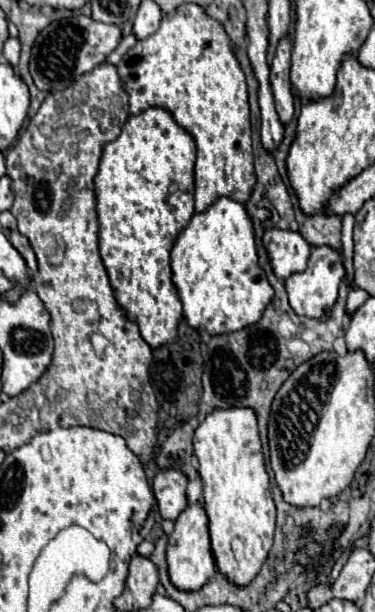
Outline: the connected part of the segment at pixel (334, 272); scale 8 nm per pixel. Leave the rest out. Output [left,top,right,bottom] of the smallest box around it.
[285,246,345,318]

